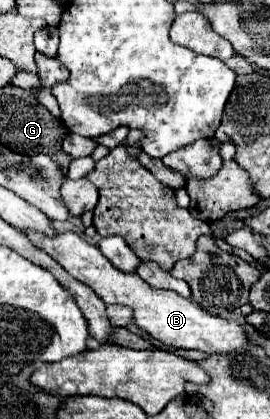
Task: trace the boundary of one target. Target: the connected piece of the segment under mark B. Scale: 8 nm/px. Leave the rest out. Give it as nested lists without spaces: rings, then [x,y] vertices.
[[[25,231],[25,237],[31,239],[35,247],[49,253],[57,263],[61,263],[63,269],[67,269],[75,279],[89,285],[101,299],[105,299],[107,305],[121,303],[131,307],[133,321],[143,331],[163,341],[165,345],[183,347],[183,349],[201,349],[207,353],[243,353],[251,349],[251,343],[247,341],[243,327],[239,323],[215,317],[203,311],[193,301],[177,295],[175,291],[151,287],[139,275],[117,269],[105,255],[101,255],[101,251],[93,243],[85,241],[75,231],[57,231],[53,237],[43,235],[39,231]]]

